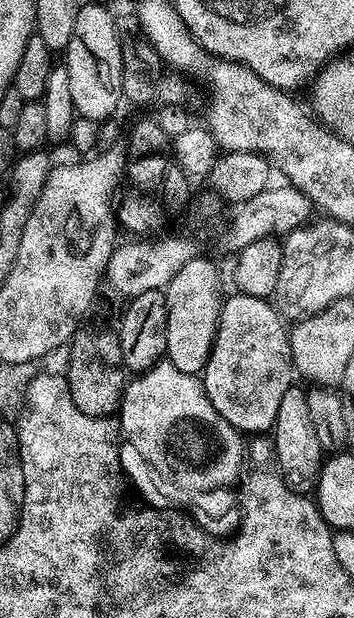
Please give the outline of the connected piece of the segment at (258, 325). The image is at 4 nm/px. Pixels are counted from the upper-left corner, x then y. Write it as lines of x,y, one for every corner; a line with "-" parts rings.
242,293
234,294
228,294
223,300
213,349
201,372
203,388
209,401
213,401
213,409
217,409
217,413
221,413
221,417
225,417
225,421
229,421
229,425
233,425
240,433
267,433
274,428
277,409
296,378
295,366
291,364
289,327
267,299
249,297

